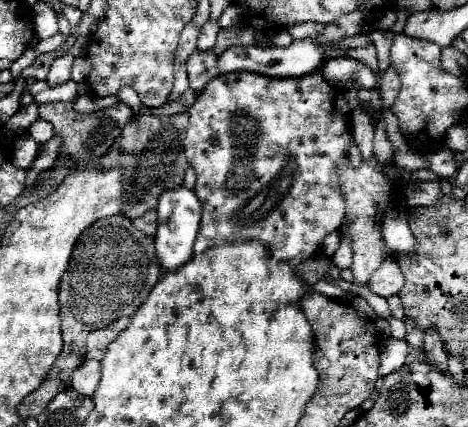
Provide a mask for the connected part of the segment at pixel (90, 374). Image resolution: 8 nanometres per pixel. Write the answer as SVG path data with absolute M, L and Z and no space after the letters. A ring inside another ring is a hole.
M84 361L72 375L72 389L78 395L90 397L100 381L100 361Z

